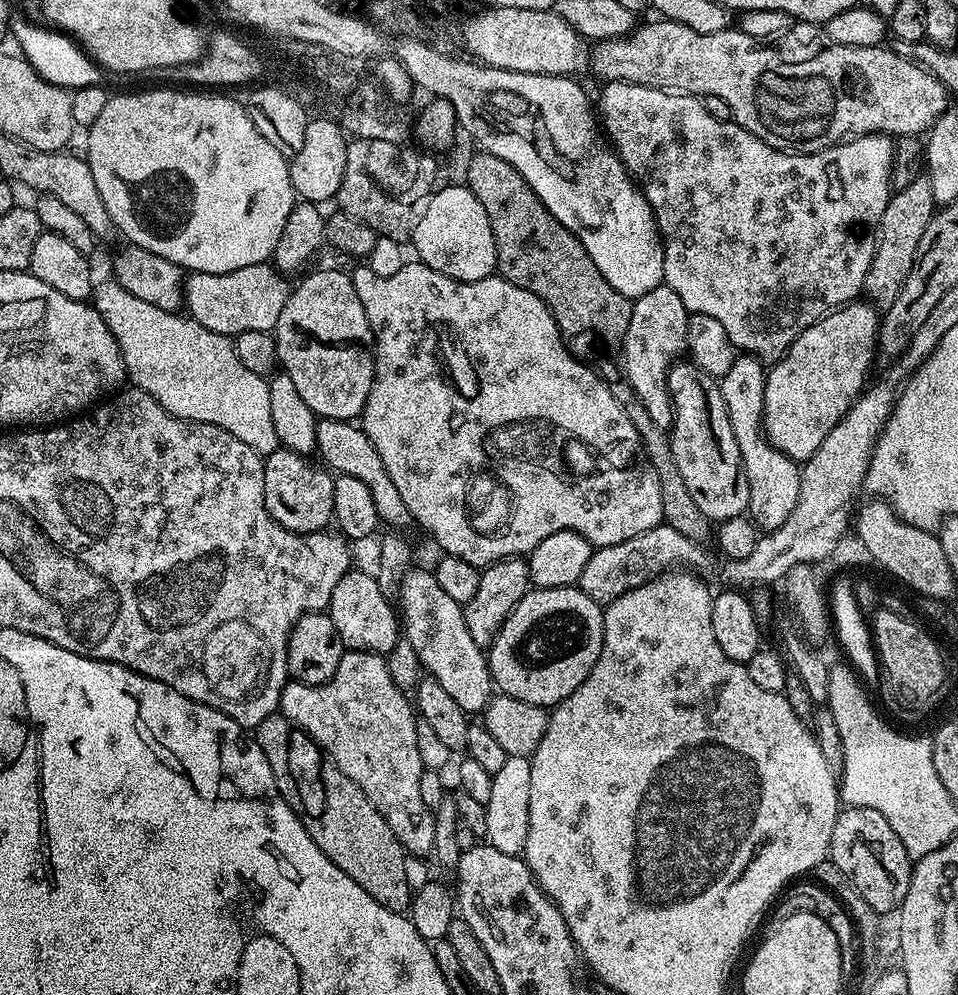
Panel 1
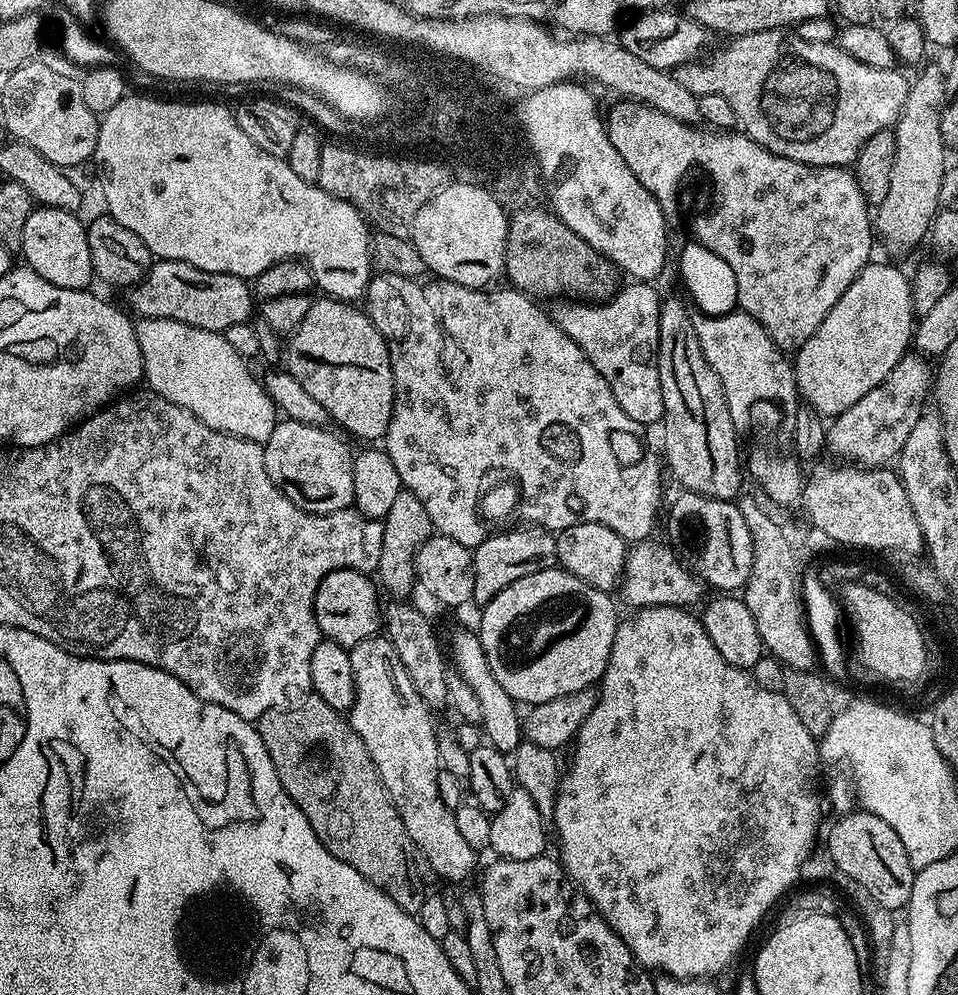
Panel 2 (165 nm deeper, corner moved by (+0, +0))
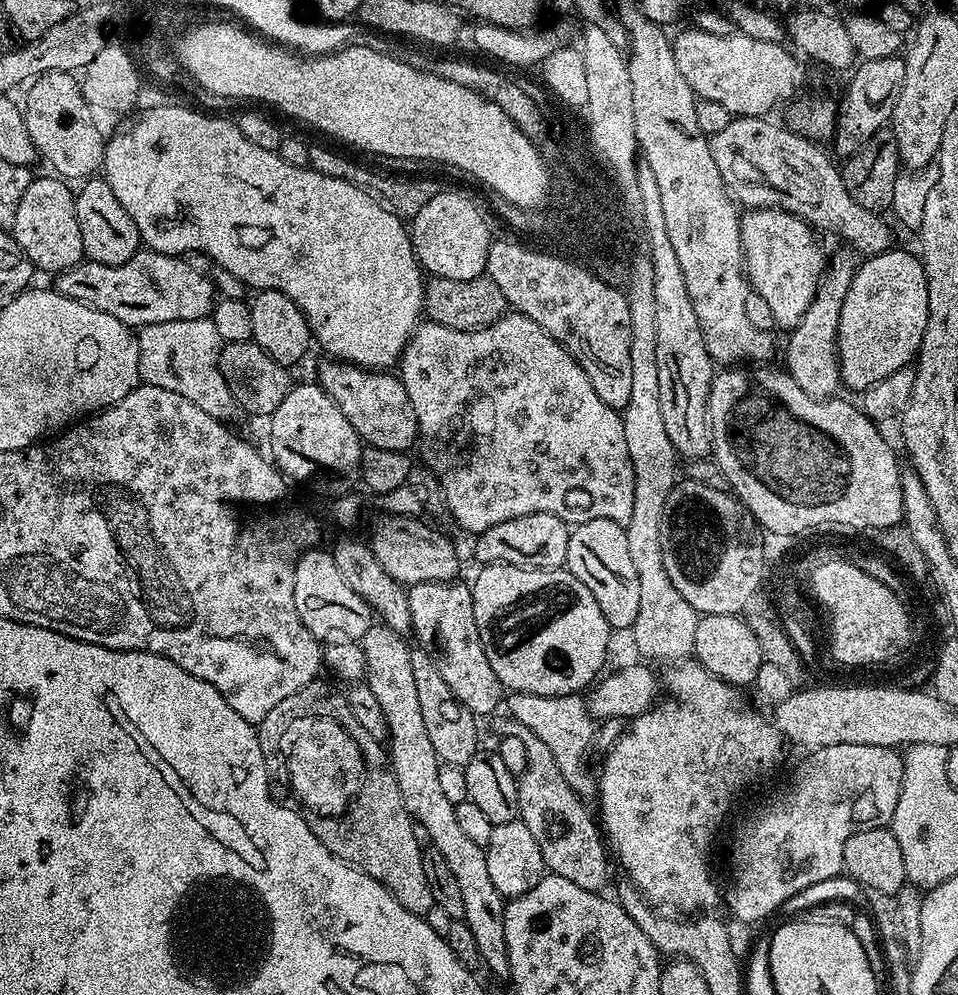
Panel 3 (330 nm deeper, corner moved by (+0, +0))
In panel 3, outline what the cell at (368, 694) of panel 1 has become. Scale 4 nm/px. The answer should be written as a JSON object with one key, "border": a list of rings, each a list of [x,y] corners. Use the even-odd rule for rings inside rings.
{"border":[[[374,622],[370,630],[366,630],[362,647],[365,654],[366,683],[370,690],[374,690],[374,698],[378,698],[382,706],[382,714],[386,714],[388,723],[387,739],[392,740],[390,744],[390,763],[392,773],[396,775],[398,786],[402,790],[402,802],[406,810],[412,815],[413,821],[422,829],[423,835],[429,836],[431,847],[446,858],[450,870],[454,873],[454,878],[458,878],[458,886],[462,890],[462,910],[464,911],[464,923],[470,926],[470,934],[474,934],[474,943],[478,945],[483,967],[489,968],[496,976],[502,978],[508,976],[510,970],[510,958],[506,954],[506,926],[504,925],[504,905],[505,897],[498,894],[498,889],[494,887],[494,881],[490,879],[490,874],[486,867],[486,854],[484,849],[477,846],[464,831],[454,815],[456,806],[450,803],[438,783],[438,766],[442,762],[436,756],[434,745],[426,734],[426,725],[422,723],[422,710],[418,707],[418,689],[414,687],[414,674],[410,671],[410,644],[407,644],[405,637],[401,633],[390,630],[390,626]]]}

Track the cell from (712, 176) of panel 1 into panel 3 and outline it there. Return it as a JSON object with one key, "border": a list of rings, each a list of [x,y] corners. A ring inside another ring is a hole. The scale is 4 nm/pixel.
{"border":[[[753,208],[740,218],[740,237],[744,267],[751,291],[760,295],[772,320],[780,328],[798,327],[828,267],[829,253],[824,253],[821,237],[812,225],[781,208]]]}

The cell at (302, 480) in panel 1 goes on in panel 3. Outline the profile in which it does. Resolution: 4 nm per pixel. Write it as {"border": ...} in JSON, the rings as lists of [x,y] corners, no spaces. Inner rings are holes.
{"border":[[[293,383],[282,398],[278,410],[270,417],[272,423],[271,459],[289,481],[309,484],[324,492],[348,494],[360,480],[360,463],[364,448],[359,434],[346,422],[346,414],[338,410],[334,398],[321,390],[319,383]]]}

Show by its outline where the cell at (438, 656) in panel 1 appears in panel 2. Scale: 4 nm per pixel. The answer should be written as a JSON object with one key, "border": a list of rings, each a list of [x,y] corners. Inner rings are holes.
{"border":[[[458,629],[452,636],[452,656],[456,659],[455,671],[466,682],[466,686],[474,690],[478,703],[482,706],[483,739],[500,752],[515,753],[522,743],[522,712],[516,701],[510,698],[510,694],[502,690],[498,678],[494,678],[494,670],[490,670],[490,662],[486,662],[479,635],[475,631]]]}

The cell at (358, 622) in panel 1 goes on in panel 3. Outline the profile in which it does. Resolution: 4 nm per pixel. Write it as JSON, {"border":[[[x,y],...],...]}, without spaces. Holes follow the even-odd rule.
{"border":[[[309,550],[300,555],[294,570],[294,606],[298,610],[298,618],[321,642],[363,641],[366,630],[374,623],[372,607],[358,594],[354,594],[346,578],[334,566],[331,551]]]}

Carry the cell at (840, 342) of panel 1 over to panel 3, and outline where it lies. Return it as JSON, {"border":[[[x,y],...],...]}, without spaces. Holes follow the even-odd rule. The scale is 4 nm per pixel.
{"border":[[[889,250],[869,256],[855,269],[853,281],[842,302],[841,318],[837,330],[837,354],[843,387],[865,390],[887,378],[896,370],[909,367],[915,361],[916,352],[926,330],[926,274],[919,255]]]}

